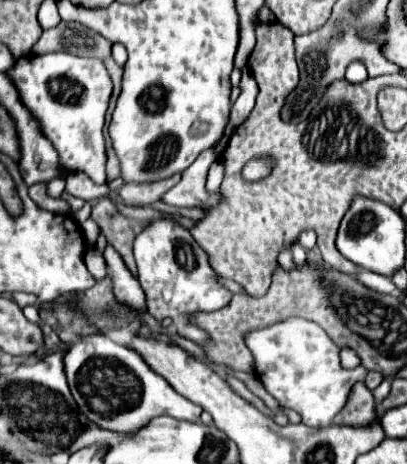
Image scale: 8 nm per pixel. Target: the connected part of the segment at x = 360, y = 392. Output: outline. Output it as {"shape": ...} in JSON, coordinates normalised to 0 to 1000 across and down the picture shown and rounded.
{"shape":[[[892,823],[872,828],[853,875],[828,892],[818,909],[833,918],[912,918],[916,909],[926,909],[921,858]]]}

